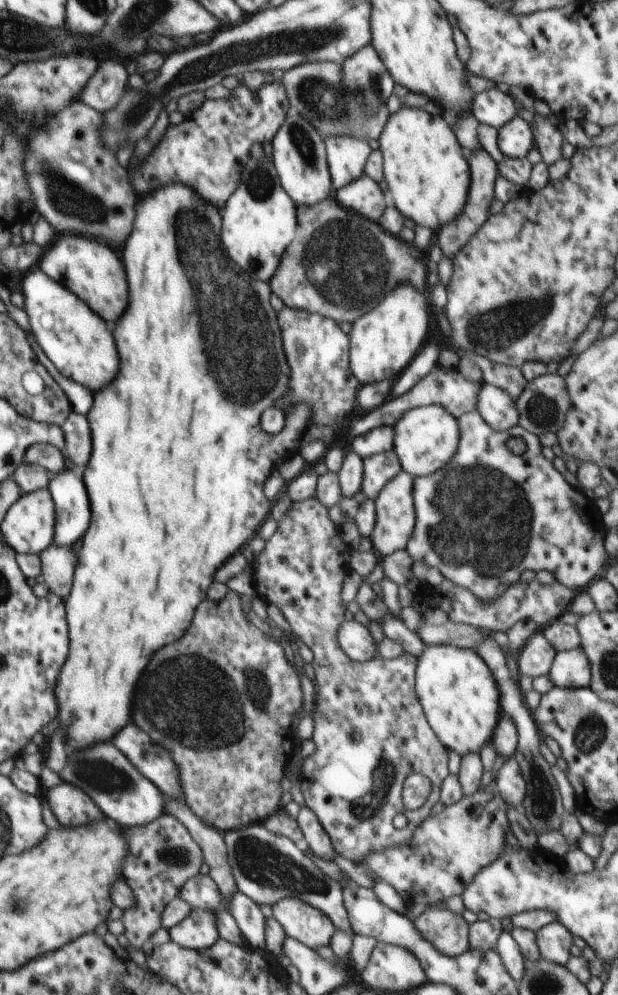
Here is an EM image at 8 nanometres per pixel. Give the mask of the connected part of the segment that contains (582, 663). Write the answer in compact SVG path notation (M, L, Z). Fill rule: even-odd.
M580 648L558 651L548 674L556 687L589 687L591 666L586 653Z

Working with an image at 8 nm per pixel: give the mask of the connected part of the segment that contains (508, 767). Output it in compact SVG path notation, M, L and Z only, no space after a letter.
M510 758L499 769L496 786L497 793L511 807L521 809L526 796L526 781L516 759Z

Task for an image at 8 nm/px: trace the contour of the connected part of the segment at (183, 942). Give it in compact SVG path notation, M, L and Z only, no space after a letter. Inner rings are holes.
M195 908L182 922L169 928L172 941L187 949L210 948L219 938L214 910Z

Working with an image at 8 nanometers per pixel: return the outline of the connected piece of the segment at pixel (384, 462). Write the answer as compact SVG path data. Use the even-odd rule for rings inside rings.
M393 450L366 457L363 459L361 490L374 501L384 486L402 470L398 455Z

